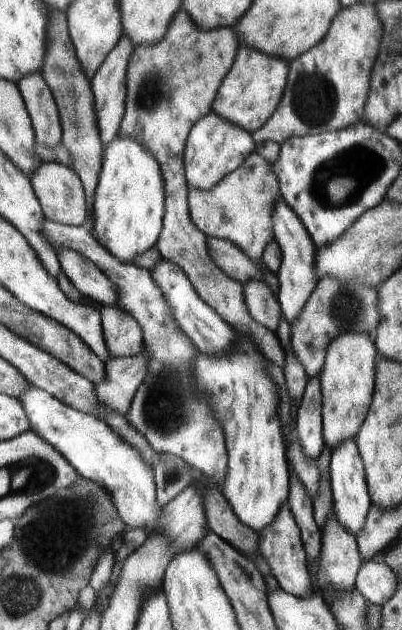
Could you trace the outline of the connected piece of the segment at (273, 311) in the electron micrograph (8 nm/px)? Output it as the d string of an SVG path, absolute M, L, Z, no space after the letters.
M251 280L242 285L245 288L245 302L249 314L263 327L276 332L283 317L283 312L272 289L264 281Z

